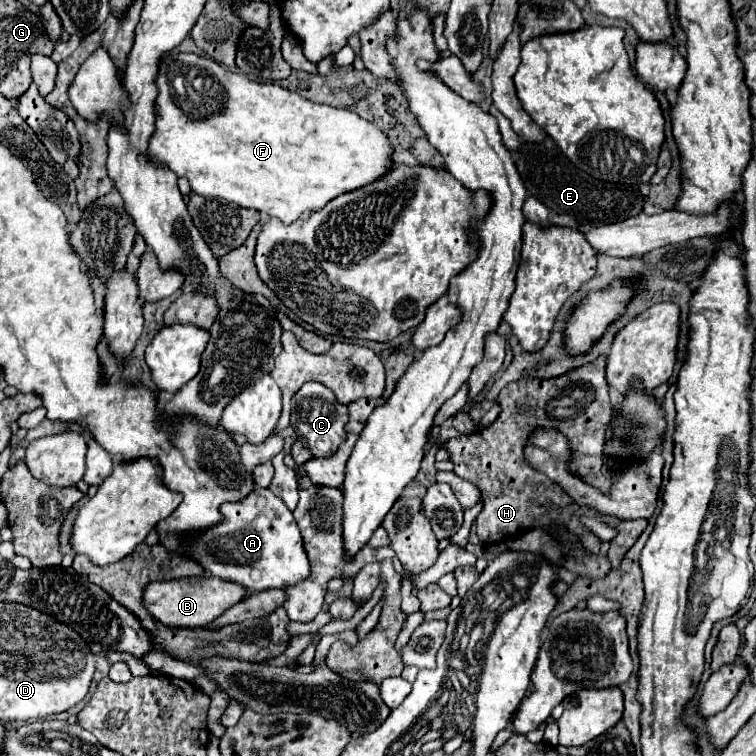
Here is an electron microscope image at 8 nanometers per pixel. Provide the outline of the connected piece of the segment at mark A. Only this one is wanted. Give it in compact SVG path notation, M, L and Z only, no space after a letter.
M268 488L252 492L244 502L220 506L224 522L184 542L184 550L202 568L222 580L236 582L252 592L294 586L310 576L310 562L292 512Z

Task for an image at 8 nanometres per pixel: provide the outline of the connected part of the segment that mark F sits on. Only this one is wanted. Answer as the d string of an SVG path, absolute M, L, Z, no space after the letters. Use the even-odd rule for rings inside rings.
M166 54L160 62L156 84L160 90L156 100L158 120L156 132L150 138L150 156L156 164L166 164L172 172L186 178L196 194L224 198L292 224L304 212L316 212L336 196L380 180L392 168L394 150L378 126L364 122L364 118L350 110L312 104L276 84L254 82L224 70L212 59L196 54ZM208 76L222 88L222 94L216 98L208 96Z

